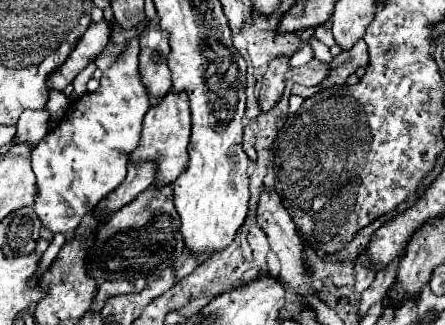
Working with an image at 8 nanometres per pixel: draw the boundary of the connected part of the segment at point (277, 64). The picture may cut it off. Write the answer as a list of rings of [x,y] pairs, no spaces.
[[[281,55],[269,63],[269,69],[265,73],[263,87],[261,87],[261,97],[259,97],[263,111],[269,111],[273,107],[273,103],[281,97],[281,93],[285,89],[285,75],[289,71],[289,59],[291,57]]]

